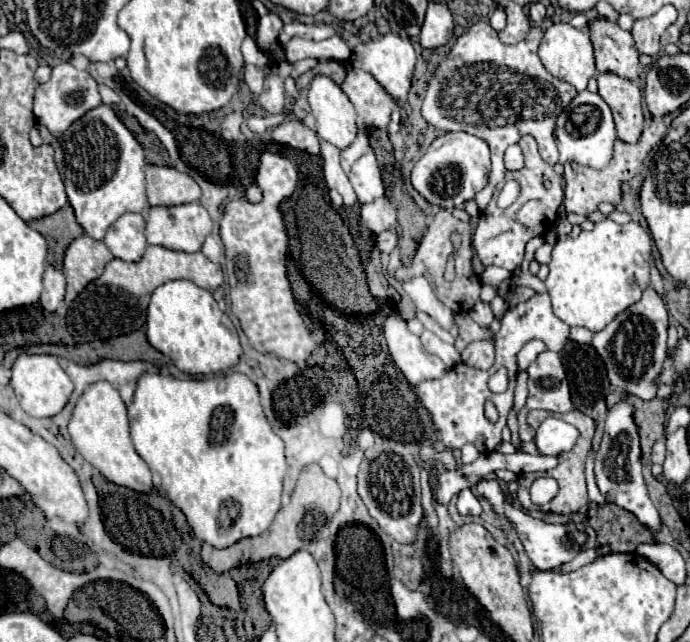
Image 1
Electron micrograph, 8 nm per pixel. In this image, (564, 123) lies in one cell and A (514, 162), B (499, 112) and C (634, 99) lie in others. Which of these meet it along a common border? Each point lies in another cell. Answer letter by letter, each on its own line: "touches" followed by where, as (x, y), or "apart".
A: apart
B: touches (555, 127)
C: touches (611, 112)

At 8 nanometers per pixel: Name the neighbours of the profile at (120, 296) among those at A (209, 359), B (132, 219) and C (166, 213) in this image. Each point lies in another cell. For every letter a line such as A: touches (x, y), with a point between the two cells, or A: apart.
A: touches (166, 282)
B: touches (132, 260)
C: touches (172, 248)

